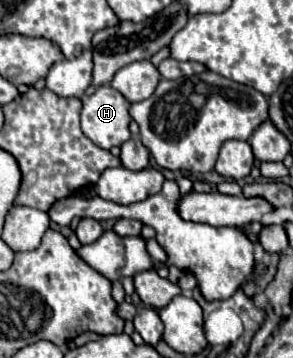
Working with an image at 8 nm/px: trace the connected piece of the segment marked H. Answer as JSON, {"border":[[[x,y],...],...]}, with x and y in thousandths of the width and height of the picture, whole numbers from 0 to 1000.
{"border":[[[379,237],[331,243],[283,277],[276,360],[345,416],[413,411],[440,372],[440,282]]]}

